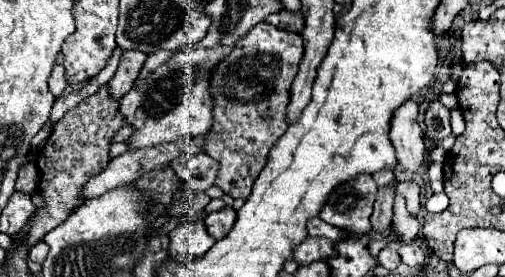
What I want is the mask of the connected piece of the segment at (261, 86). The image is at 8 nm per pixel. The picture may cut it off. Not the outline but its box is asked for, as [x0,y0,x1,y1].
[206,22,304,200]

